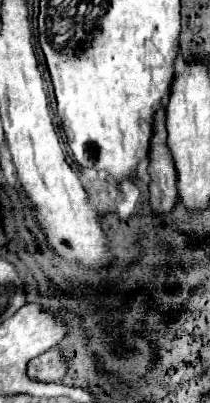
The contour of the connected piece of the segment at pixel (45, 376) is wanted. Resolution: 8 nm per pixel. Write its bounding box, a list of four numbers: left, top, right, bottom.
[27,349,67,383]

